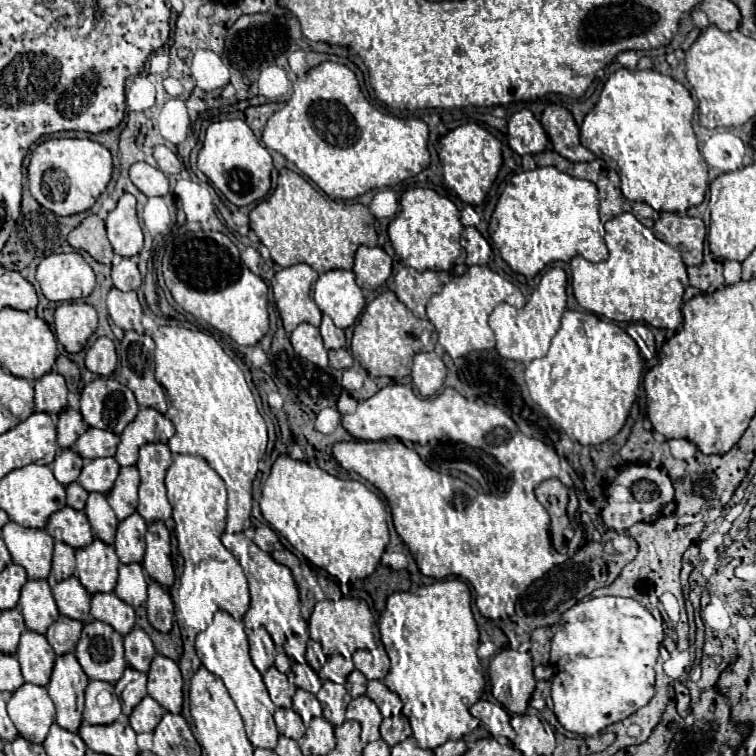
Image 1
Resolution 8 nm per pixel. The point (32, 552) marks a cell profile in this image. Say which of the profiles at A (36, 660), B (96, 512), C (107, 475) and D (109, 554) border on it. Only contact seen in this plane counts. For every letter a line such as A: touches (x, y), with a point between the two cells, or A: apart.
A: apart
B: apart
C: apart
D: apart

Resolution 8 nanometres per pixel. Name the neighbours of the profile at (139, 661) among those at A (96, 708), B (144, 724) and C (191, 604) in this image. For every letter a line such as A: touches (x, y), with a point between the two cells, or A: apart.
A: apart
B: apart
C: apart

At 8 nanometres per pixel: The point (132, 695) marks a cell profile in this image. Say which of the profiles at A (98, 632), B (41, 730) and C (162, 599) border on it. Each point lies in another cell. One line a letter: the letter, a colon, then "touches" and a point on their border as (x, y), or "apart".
A: touches (122, 675)
B: apart
C: apart

